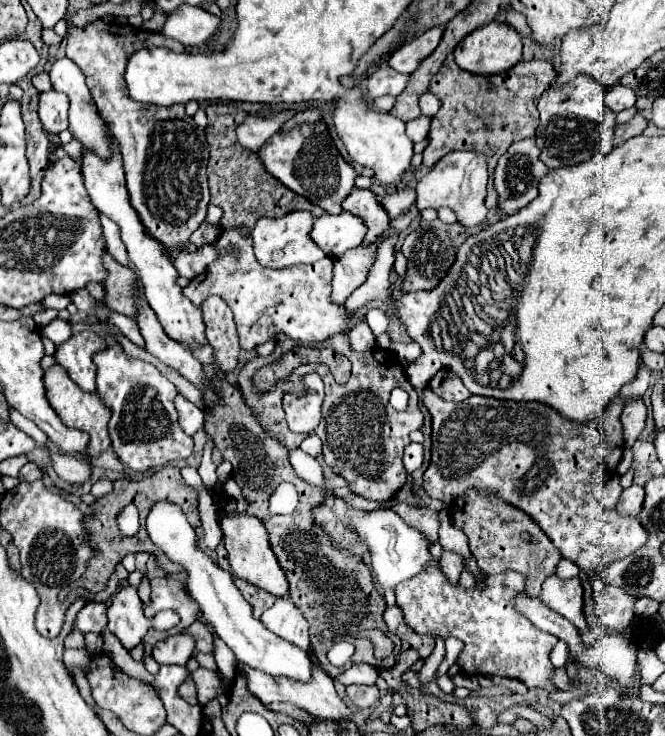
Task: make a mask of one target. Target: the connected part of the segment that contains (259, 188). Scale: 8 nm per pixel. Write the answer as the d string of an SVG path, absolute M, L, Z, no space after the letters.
M214 103L206 107L206 115L208 115L208 125L206 125L206 143L210 149L210 161L208 161L208 183L210 183L210 203L218 205L224 215L220 219L220 225L226 227L234 227L234 225L242 225L242 227L254 227L254 223L260 217L282 217L290 211L296 209L306 209L316 213L316 217L324 215L326 211L320 209L318 205L312 205L308 199L304 199L302 195L286 189L280 185L278 179L274 179L264 165L258 161L256 153L252 153L250 149L244 149L238 139L236 139L236 125L244 121L246 111L238 109L230 103Z

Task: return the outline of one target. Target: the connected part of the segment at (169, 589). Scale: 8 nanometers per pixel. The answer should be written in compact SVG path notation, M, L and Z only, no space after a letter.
M158 577L158 579L152 579L150 585L152 585L152 597L144 609L148 619L152 619L162 609L180 611L182 621L176 629L184 629L198 619L200 605L196 605L196 599L192 599L192 595L186 591L186 585L180 579Z

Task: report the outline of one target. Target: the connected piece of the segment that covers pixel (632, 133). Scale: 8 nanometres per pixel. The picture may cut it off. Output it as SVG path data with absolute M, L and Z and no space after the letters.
M636 113L628 123L622 123L622 125L614 127L614 145L622 145L626 139L640 135L644 127L646 127L644 115Z

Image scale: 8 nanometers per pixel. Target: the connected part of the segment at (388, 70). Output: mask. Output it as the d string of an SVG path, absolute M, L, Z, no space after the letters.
M382 65L366 79L366 95L368 99L376 99L382 95L400 95L404 85L408 83L408 75L394 71L390 65Z

